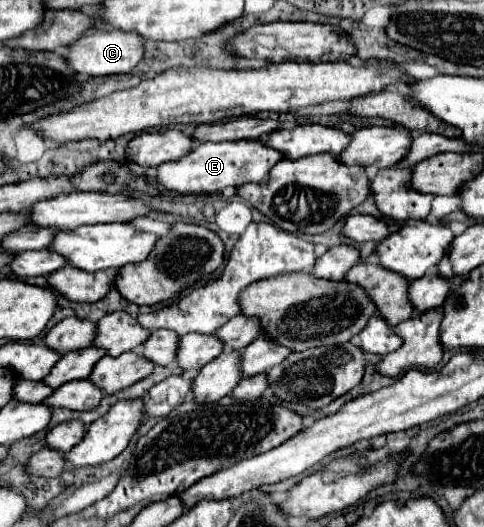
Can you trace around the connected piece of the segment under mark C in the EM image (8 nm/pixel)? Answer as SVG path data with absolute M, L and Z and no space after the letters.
M95 30L93 34L85 34L83 40L71 44L65 52L65 58L73 70L83 76L111 76L111 74L127 74L131 72L145 54L145 40L137 32L103 32Z

